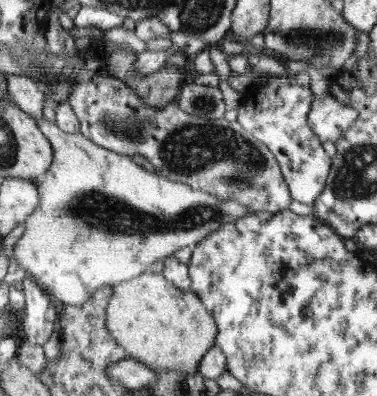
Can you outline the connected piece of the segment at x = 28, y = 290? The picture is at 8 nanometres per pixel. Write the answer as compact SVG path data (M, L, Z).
M26 277L22 280L22 287L24 287L25 309L23 311L23 323L21 329L25 333L23 341L33 343L34 345L44 345L49 339L54 330L54 322L58 319L58 312L60 306L57 305L53 299L46 294L38 283L31 277Z

